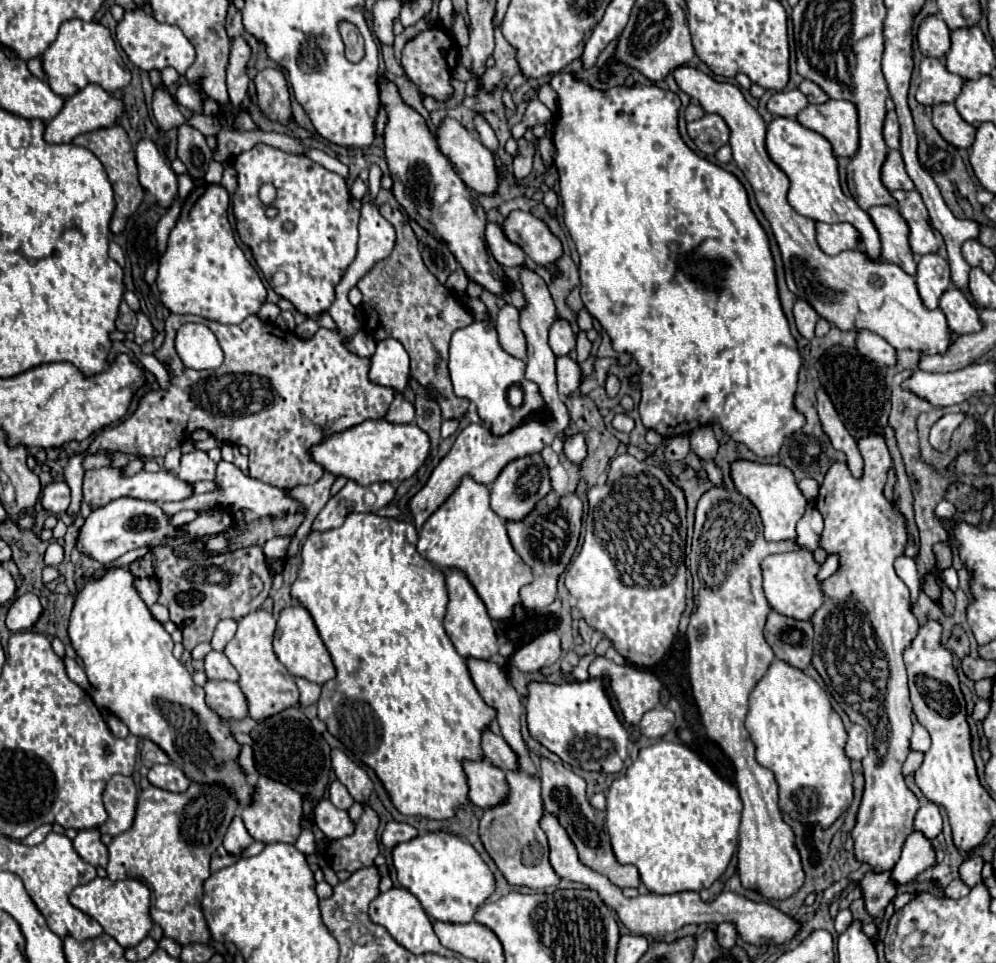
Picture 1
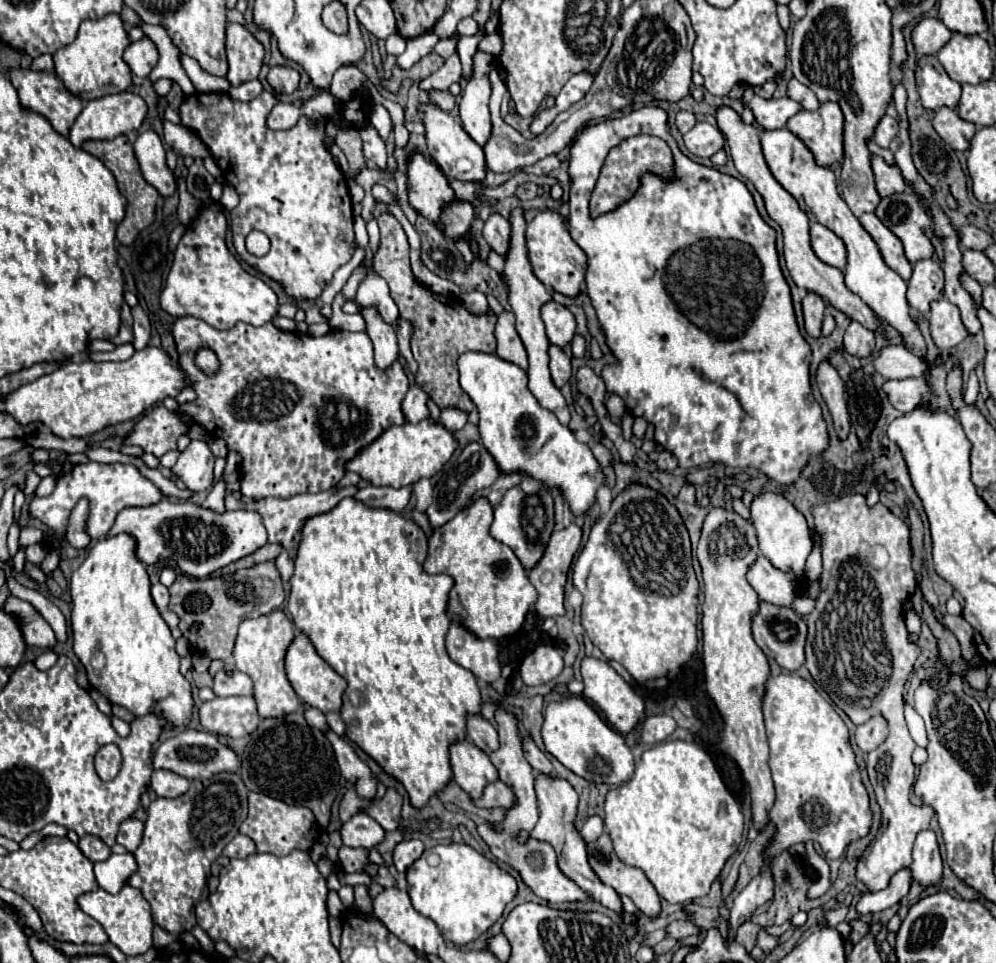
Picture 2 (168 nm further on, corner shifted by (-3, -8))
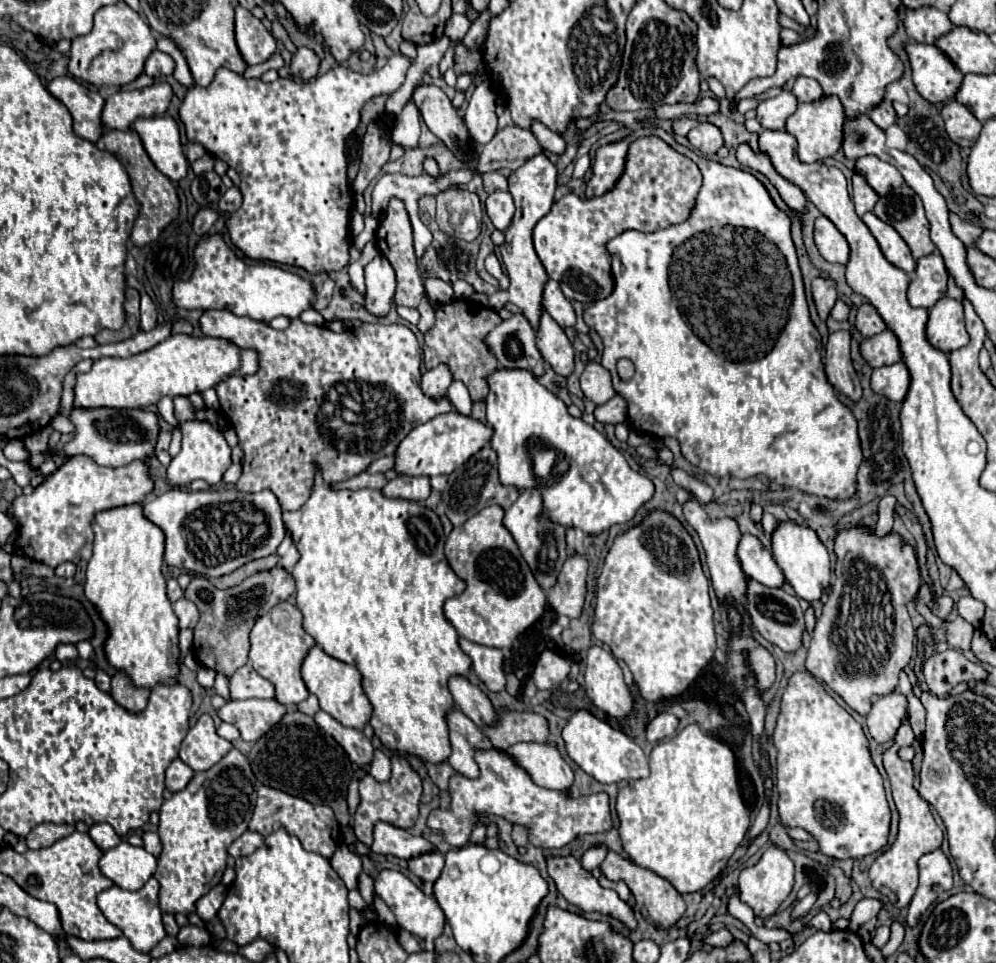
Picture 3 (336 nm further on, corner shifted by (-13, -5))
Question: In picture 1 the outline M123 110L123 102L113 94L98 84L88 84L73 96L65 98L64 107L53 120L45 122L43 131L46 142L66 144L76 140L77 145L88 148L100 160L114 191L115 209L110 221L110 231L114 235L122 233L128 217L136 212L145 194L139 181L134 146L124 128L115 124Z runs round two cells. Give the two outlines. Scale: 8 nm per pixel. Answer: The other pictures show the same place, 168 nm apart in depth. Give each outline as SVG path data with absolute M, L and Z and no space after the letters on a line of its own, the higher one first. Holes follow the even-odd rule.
M88 84L73 96L65 98L64 107L53 120L45 122L44 140L52 144L66 144L75 142L78 135L92 132L98 128L106 128L116 123L122 115L124 104L113 94L106 92L98 84Z
M113 124L106 128L98 128L97 130L92 130L92 132L78 135L76 144L88 148L104 166L113 187L115 200L115 209L110 221L110 231L114 235L122 233L126 227L128 217L136 212L145 194L145 190L142 189L139 181L135 149L130 143L128 134L126 134L122 126Z

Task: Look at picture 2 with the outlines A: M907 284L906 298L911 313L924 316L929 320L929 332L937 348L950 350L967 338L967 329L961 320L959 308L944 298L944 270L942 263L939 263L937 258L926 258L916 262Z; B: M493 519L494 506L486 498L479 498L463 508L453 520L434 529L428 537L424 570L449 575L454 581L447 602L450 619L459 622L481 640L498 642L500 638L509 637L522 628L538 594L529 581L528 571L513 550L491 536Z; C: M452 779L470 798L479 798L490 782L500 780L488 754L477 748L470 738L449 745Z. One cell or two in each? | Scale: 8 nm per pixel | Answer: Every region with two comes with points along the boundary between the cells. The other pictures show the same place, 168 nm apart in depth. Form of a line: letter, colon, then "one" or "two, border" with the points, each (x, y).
A: two, border (943, 298), (935, 300), (929, 306), (928, 318)
B: one
C: one

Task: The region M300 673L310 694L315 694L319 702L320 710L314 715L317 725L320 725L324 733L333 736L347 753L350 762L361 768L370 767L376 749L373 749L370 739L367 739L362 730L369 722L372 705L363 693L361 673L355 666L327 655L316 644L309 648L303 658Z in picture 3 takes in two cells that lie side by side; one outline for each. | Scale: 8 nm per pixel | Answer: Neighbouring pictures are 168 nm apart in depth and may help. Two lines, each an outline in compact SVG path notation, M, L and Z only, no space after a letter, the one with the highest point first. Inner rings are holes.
M314 644L303 658L300 673L310 694L317 696L320 710L329 713L333 719L345 727L364 729L369 722L372 705L363 693L362 676L355 666L334 659L331 655L327 655L319 645Z
M322 710L314 715L314 719L317 725L320 725L320 729L324 730L324 733L333 736L333 739L341 745L350 762L359 765L361 768L371 766L376 749L373 749L370 739L367 739L362 730L345 727L333 719L329 713Z

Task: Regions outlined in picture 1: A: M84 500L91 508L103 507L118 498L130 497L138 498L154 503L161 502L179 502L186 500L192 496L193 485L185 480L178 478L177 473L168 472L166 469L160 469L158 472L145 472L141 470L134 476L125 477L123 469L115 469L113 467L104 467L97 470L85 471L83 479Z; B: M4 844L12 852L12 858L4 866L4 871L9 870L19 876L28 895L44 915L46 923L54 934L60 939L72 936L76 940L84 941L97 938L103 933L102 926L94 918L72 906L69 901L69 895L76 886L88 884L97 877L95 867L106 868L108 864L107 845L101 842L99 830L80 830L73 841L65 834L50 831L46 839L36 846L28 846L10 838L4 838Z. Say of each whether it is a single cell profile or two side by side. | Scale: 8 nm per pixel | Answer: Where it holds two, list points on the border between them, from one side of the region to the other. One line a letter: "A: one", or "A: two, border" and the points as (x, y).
A: one
B: two, border (73, 841), (73, 849), (94, 867)

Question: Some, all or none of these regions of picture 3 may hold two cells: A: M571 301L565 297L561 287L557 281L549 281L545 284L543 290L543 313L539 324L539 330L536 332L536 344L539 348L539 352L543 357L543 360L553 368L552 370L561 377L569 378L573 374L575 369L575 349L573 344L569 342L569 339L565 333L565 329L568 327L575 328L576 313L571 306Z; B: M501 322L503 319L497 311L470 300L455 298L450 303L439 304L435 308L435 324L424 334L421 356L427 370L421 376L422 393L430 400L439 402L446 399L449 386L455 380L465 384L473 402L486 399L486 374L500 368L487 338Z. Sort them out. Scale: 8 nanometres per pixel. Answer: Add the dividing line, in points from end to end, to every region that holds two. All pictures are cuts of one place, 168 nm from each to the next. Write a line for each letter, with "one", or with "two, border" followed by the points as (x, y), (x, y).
A: two, border (543, 310), (554, 320), (564, 330)
B: two, border (427, 370), (438, 364), (443, 364), (454, 379)

